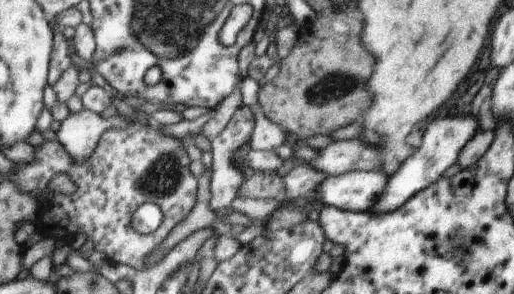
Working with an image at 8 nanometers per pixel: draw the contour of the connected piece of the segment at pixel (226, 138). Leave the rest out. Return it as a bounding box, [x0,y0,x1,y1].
[210,104,254,212]

